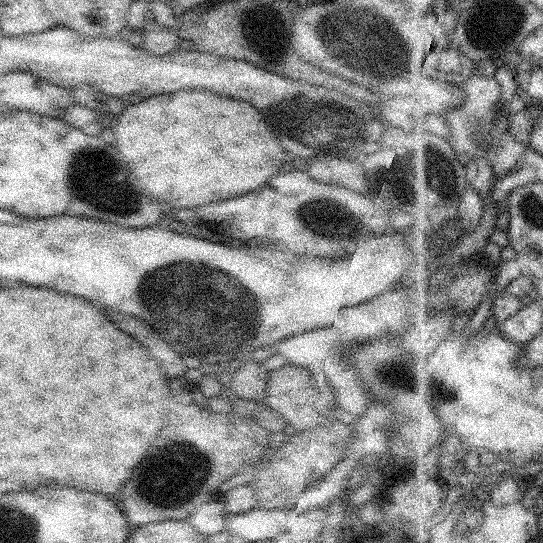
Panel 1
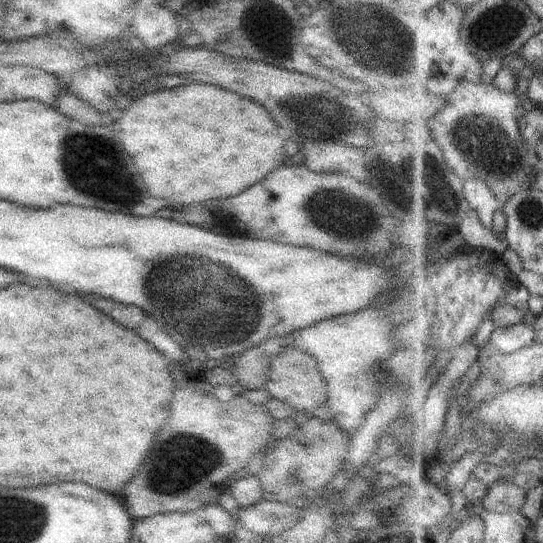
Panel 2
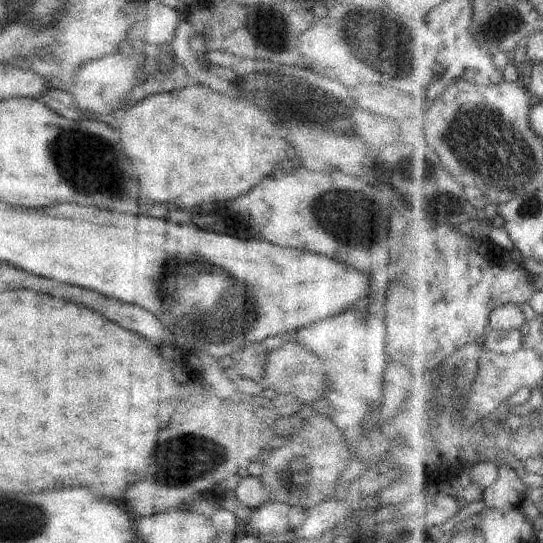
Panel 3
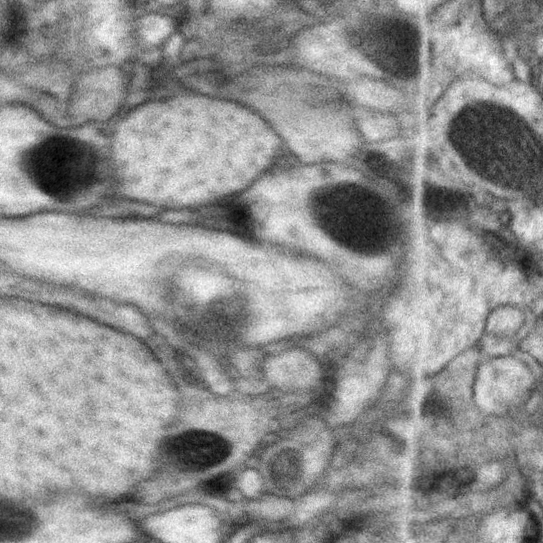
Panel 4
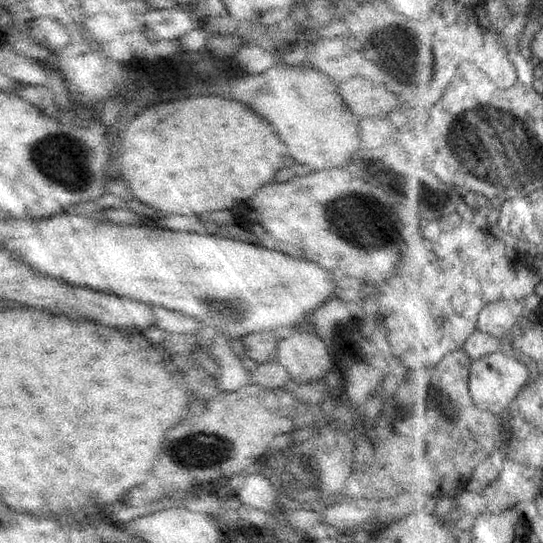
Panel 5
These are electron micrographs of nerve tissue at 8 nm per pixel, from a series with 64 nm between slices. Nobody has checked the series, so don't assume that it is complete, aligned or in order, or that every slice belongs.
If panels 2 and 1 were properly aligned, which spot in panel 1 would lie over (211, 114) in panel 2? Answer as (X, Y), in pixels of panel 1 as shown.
(209, 122)

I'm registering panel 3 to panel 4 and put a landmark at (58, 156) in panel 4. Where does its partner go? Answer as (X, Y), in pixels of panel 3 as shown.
(71, 147)

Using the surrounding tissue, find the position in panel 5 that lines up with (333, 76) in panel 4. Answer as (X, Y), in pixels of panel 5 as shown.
(335, 81)

